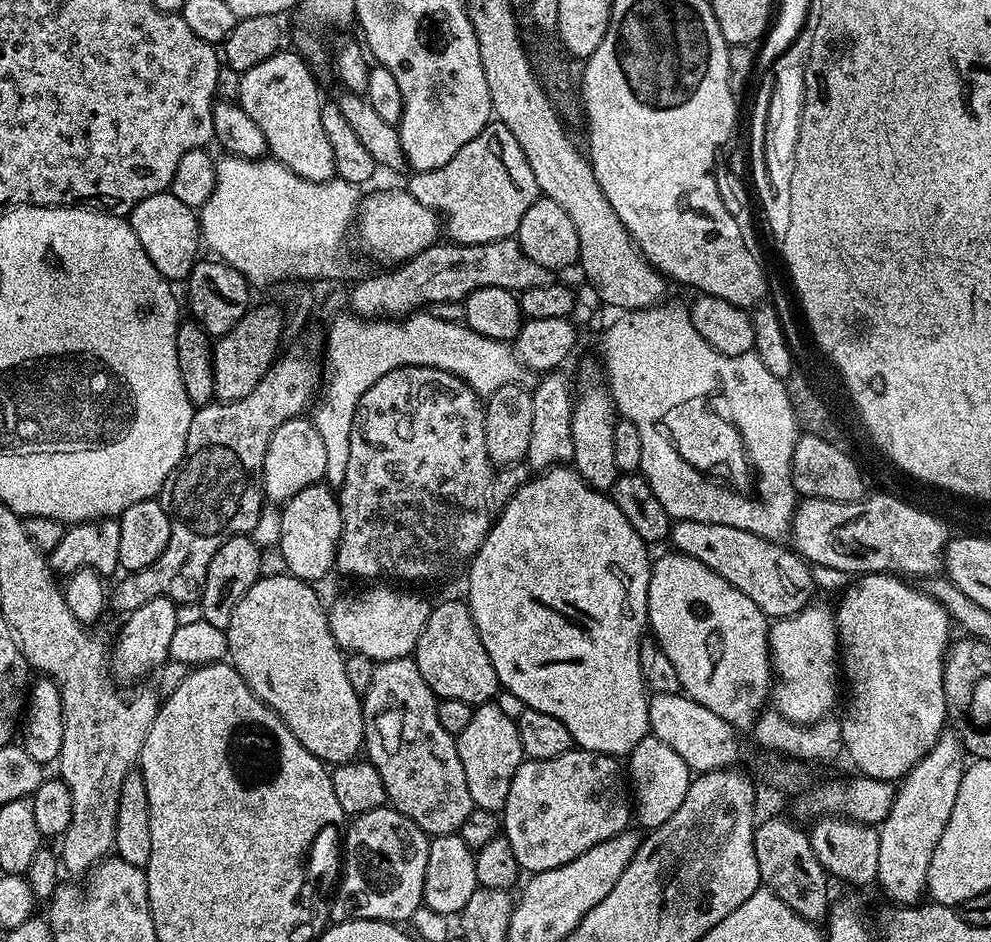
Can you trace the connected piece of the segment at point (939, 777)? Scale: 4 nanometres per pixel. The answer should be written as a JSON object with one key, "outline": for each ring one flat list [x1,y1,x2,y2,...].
{"outline":[[945,731,936,745,902,777,896,788,896,797,892,799,890,814,878,825,878,874,876,880,884,887,889,901,900,906,915,906,925,899,928,887,928,871,930,858,934,858,934,850,942,838,942,830,946,830,946,822,950,822,950,810,954,810,954,798,958,798,958,786,964,777,966,767,966,749,955,731]]}

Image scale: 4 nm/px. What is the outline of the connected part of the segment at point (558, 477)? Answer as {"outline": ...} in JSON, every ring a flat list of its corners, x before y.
{"outline":[[553,466,553,467,551,467,551,468,549,468,549,469,547,469,547,470,544,470,544,471,541,471,541,472,540,472,540,473,539,473,539,474,536,474,536,475,533,475,533,476,532,476,532,477,531,477,531,479,529,479,529,481,528,481,528,483,526,483,526,484,523,484,523,486,521,486,521,488,520,488,520,489,519,489,519,490,517,490,517,492,516,492,516,493,515,493,515,494,514,494,514,498,510,498,510,502,509,502,509,503,508,503,508,505,507,505,507,506,505,506,505,507,504,507,504,510,503,510,503,512,501,512,501,513,499,513,499,515,497,515,497,516,496,516,496,517,495,517,495,520,494,520,494,523,493,523,493,524,492,524,492,525,491,525,491,527,489,527,489,530,488,530,488,535,487,535,487,536,485,536,485,537,484,537,484,543,483,543,483,544,481,544,481,545,480,545,480,549,479,549,479,550,477,550,477,551,476,551,476,554,475,554,475,556,473,556,473,557,472,557,472,559,471,559,471,561,470,561,470,563,469,563,469,564,468,564,468,565,467,565,467,568,468,568,468,567,469,567,469,568,468,568,468,596,467,596,467,595,466,595,466,603,467,603,467,605,468,605,468,609,470,609,470,610,471,610,471,611,472,611,472,617,473,617,473,618,474,618,474,622,475,622,475,623,476,623,476,629,477,629,477,630,478,630,478,634,479,634,479,635,480,635,480,637,481,637,481,638,482,638,482,646,486,646,486,654,487,654,487,655,488,655,488,657,489,657,489,658,490,658,490,662,491,662,491,663,492,663,492,665,493,665,493,666,494,666,494,674,495,674,495,675,496,675,496,676,497,676,497,678,498,678,498,679,499,679,499,680,500,680,500,688,501,688,501,689,503,689,503,691,506,691,506,692,509,692,509,693,510,693,510,694,514,694,514,698,522,698,522,702,523,702,523,703,524,703,524,707,525,707,525,708,533,708,533,709,534,709,534,710,542,710,542,714,550,714,550,715,551,715,551,716,553,716,553,717,554,717,554,718,558,718,558,722,562,722,562,726,566,726,566,730,570,730,570,734,571,734,571,735,572,735,572,742,573,742,573,745,575,745,575,747,576,747,576,748,577,748,577,749,580,749,580,750,583,750,583,751,586,751,586,752,600,752,600,753,602,753,602,755,604,755,604,756,615,756,615,757,617,757,617,758,624,758,624,755,626,755,626,754,627,754,627,752,632,752,632,751,634,751,634,750,635,750,635,748,636,748,636,747,638,747,638,746,639,746,639,744,640,744,640,743,642,743,642,742,643,742,643,740,644,740,644,735,645,735,645,736,646,736,646,737,647,737,647,736,648,736,648,735,649,735,649,732,650,732,650,729,649,729,649,727,648,727,648,701,649,701,649,699,650,699,650,692,649,692,649,689,648,689,648,688,647,688,647,687,646,687,646,673,645,673,645,674,644,674,644,668,643,668,643,666,642,666,642,665,640,665,640,639,642,639,642,638,643,638,643,636,644,636,644,632,645,632,645,636,646,636,646,629,647,629,647,628,648,628,648,627,649,627,649,623,648,623,648,587,649,587,649,586,650,586,650,578,651,578,651,577,652,577,652,566,653,566,653,561,652,561,652,560,651,560,651,559,650,559,650,556,649,556,649,560,648,560,648,552,650,552,650,548,649,548,649,545,647,545,647,544,645,544,645,542,644,542,644,540,643,540,643,539,642,539,642,538,638,538,638,534,634,534,634,526,630,526,630,522,626,522,626,517,624,517,624,515,623,515,623,514,622,514,622,510,618,510,618,506,614,506,614,502,613,502,613,501,612,501,612,497,611,497,611,495,608,495,608,494,605,494,605,493,602,493,602,492,600,492,600,491,599,491,599,490,597,490,597,488,592,488,592,487,590,487,590,485,589,485,589,484,586,484,586,483,585,483,585,482,584,482,584,480,583,480,583,478,581,478,581,477,580,477,580,475,578,475,578,474,577,474,577,473,576,473,576,470,575,470,575,468,573,468,573,467,571,467,571,466]]}

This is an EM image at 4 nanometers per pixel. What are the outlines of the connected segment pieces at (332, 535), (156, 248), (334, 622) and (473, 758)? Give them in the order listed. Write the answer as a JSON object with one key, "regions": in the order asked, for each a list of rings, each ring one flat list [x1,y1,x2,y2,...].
{"regions":[[[327,483,311,484,306,490,298,490,294,498,284,501,279,509,281,534,278,543,278,551,284,559,287,575,297,576,299,580,317,582,329,571,336,567,336,551,342,534,342,514,340,513,340,502,337,493]],[[170,190,150,194,150,198,142,198,142,202,132,208,130,223,134,234,138,234,138,242,142,242,142,250,146,250,146,258,154,262,154,270,158,270,158,274,165,276,169,282,187,281,202,252,200,221,193,208,174,198]],[[364,586,361,592,353,596,340,596,327,609,328,625,334,634,336,643,348,652,357,652,374,661,393,660,403,656,412,656,416,643,428,621,430,604,412,592,399,592,396,586]],[[495,702,473,707,470,723,456,737,456,745,473,805,499,813,510,794,510,782,514,782,518,766,526,759,515,720,502,714]]]}

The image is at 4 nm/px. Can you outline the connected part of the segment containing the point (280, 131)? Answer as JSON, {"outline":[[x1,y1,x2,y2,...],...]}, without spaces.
{"outline":[[281,50,243,73,238,103,258,122,258,130,262,130,268,143,268,152,275,159,310,182,326,182,336,176,336,167,330,142,326,142,326,130,322,130,322,97,307,59,292,52]]}

